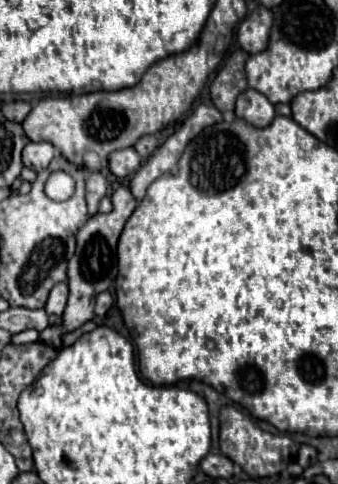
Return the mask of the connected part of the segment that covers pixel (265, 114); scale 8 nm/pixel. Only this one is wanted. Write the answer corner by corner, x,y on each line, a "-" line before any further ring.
247,89
237,99
235,115
255,127
267,127
275,117
275,109
265,95
261,95
255,89

